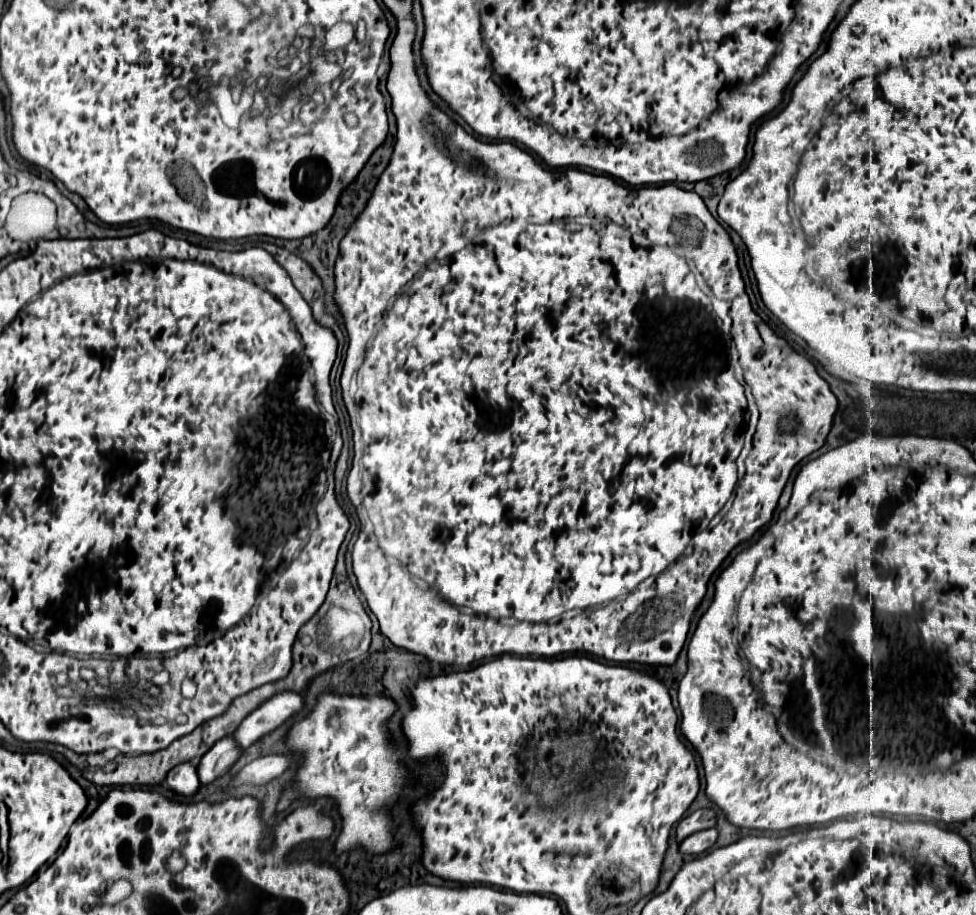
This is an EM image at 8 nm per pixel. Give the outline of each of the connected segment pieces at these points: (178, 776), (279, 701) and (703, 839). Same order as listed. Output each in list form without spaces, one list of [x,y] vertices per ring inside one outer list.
[[[190,762],[186,764],[178,764],[174,770],[170,770],[170,774],[166,776],[166,786],[182,796],[192,796],[200,782],[198,782],[198,772],[196,766],[192,766]]]
[[[280,692],[266,700],[262,706],[258,706],[252,714],[248,714],[240,726],[234,730],[232,738],[240,748],[248,748],[256,740],[260,740],[264,734],[278,728],[282,722],[286,722],[292,714],[296,714],[302,708],[304,700],[296,692]]]
[[[716,828],[700,830],[700,832],[688,836],[686,840],[680,842],[680,852],[682,854],[694,854],[694,856],[698,856],[698,854],[706,852],[708,848],[712,848],[712,844],[716,842],[716,838],[718,838]]]

